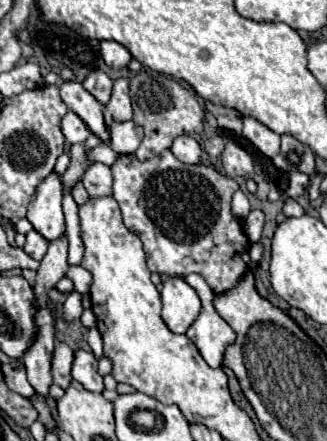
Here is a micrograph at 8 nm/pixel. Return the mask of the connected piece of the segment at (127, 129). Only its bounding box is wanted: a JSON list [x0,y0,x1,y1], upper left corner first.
[110,120,144,154]

